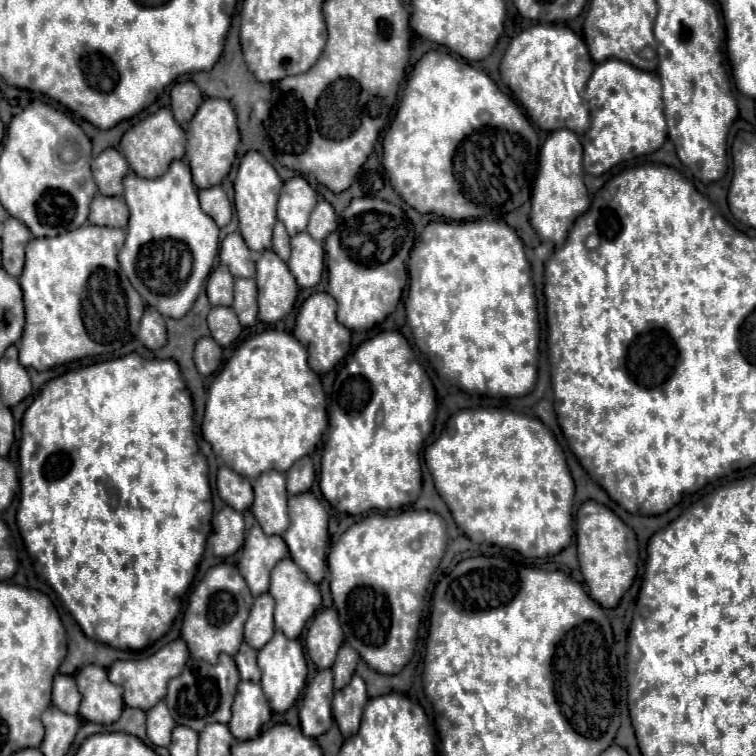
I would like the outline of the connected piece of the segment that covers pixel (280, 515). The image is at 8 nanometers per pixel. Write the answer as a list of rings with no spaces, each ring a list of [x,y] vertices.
[[[277,470],[263,472],[259,478],[253,480],[253,490],[255,500],[251,512],[255,520],[261,524],[263,532],[283,534],[289,526],[285,474]]]

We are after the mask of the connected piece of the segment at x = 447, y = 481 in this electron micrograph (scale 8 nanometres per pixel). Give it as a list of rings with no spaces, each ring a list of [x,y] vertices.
[[[507,408],[460,410],[449,418],[445,432],[425,450],[425,464],[433,476],[439,496],[449,506],[455,524],[475,542],[485,540],[495,546],[511,548],[527,558],[541,558],[569,546],[571,528],[571,472],[553,434],[523,412]]]

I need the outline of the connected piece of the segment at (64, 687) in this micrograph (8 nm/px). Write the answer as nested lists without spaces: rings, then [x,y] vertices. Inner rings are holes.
[[[55,674],[55,678],[53,678],[53,704],[57,708],[61,708],[63,712],[77,714],[79,704],[81,704],[81,694],[77,692],[73,676]]]

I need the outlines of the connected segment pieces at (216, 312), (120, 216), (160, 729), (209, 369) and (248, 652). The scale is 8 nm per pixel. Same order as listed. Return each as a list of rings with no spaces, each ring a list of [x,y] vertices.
[[[221,306],[221,308],[211,308],[209,316],[207,316],[207,324],[209,324],[209,332],[211,336],[221,344],[221,346],[229,346],[233,340],[237,340],[237,336],[241,334],[241,326],[237,320],[237,314],[233,312],[233,308],[229,306]]]
[[[97,194],[91,202],[89,224],[109,226],[109,228],[127,228],[129,210],[123,198],[109,198]]]
[[[157,702],[147,712],[147,738],[155,746],[169,746],[171,732],[175,728],[175,720],[169,716],[169,710],[165,708],[165,702]]]
[[[205,336],[201,338],[197,344],[195,344],[195,354],[193,354],[193,360],[195,360],[195,366],[197,370],[203,374],[203,376],[209,376],[213,374],[219,364],[221,364],[221,346],[211,338],[211,336]]]
[[[243,644],[235,656],[235,664],[239,668],[239,674],[241,674],[241,680],[253,680],[253,682],[259,682],[261,678],[261,672],[257,668],[257,650],[249,648],[247,644]]]

